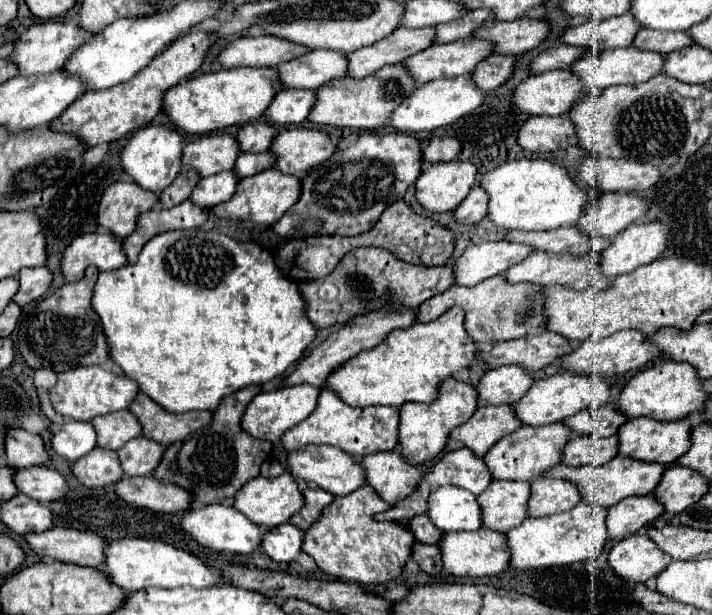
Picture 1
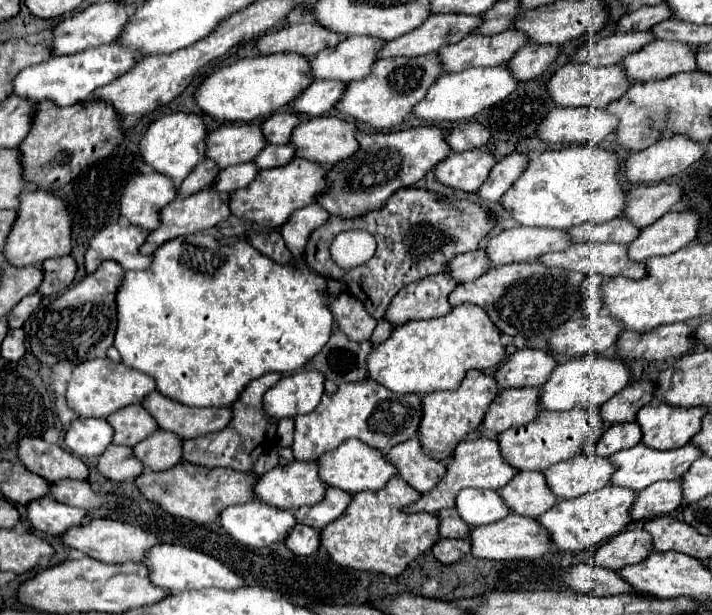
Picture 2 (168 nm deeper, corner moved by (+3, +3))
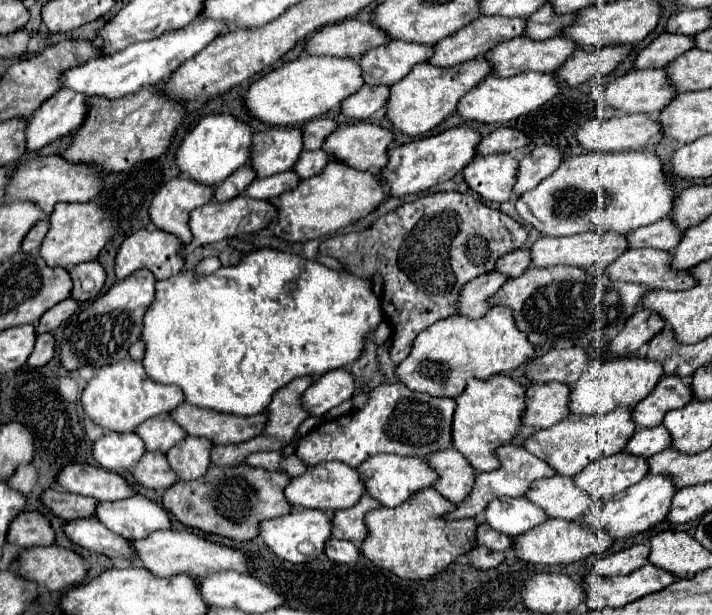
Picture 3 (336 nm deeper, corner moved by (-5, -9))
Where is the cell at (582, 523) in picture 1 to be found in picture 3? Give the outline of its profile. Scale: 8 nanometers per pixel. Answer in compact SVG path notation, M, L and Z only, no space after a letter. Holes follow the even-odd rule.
M646 474L644 480L640 480L638 484L622 490L620 494L616 494L602 508L592 508L592 512L584 514L582 520L588 526L596 526L596 530L608 532L616 540L618 538L630 538L634 534L640 534L640 532L648 530L650 526L662 522L668 516L676 490L678 488L676 488L676 482L672 480L672 476Z

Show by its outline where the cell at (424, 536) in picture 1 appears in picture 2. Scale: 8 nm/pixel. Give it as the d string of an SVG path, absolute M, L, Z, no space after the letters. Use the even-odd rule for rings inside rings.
M450 508L450 512L448 510L438 510L436 516L440 520L438 532L440 532L442 538L466 538L468 536L470 528L456 516L456 510L454 508Z

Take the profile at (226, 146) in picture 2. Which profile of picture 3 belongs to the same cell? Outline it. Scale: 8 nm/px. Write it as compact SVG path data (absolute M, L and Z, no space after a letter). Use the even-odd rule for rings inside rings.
M300 126L294 128L270 128L266 132L258 132L254 136L252 146L252 162L258 178L274 176L280 172L288 172L296 166L300 154L304 152L304 132Z

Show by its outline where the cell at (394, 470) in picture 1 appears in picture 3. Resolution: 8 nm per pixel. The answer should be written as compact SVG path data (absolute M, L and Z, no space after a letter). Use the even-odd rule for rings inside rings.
M448 448L448 450L434 452L428 458L428 464L432 464L432 468L436 468L440 476L434 488L444 492L444 496L450 502L460 504L470 494L474 486L476 470L470 466L470 462L464 456L460 456L458 450Z

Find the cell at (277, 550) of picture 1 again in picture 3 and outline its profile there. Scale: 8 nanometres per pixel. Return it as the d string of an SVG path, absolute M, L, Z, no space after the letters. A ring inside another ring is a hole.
M328 540L326 544L326 556L334 562L358 562L360 560L360 548L356 544L352 544L350 540Z

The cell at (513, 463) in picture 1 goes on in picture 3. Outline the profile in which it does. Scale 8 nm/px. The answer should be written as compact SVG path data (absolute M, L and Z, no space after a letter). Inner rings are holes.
M616 408L604 416L584 416L584 414L570 414L560 420L556 426L546 430L534 432L524 448L538 456L540 460L548 462L558 474L562 476L576 476L582 472L592 460L602 456L612 456L628 444L632 434L636 432L636 424L632 420L632 408Z

